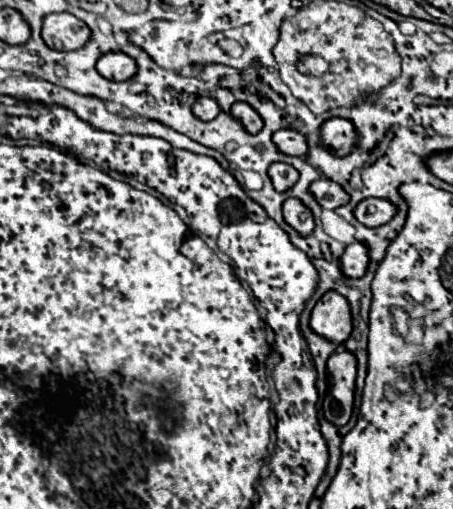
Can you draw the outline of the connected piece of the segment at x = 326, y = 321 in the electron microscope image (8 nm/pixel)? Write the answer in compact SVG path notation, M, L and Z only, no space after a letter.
M335 290L327 292L313 308L309 324L319 336L343 344L353 330L351 308L347 304L347 298Z

